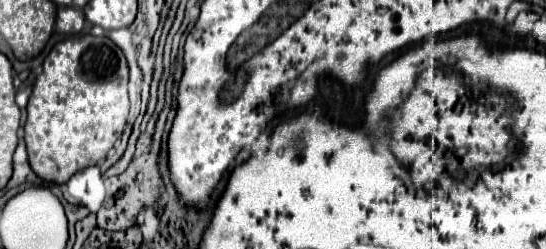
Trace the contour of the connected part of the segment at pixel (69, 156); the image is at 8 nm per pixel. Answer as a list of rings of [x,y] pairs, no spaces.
[[[81,34],[69,40],[57,42],[43,62],[43,72],[37,76],[33,84],[33,92],[27,104],[27,122],[25,130],[25,144],[29,152],[31,170],[45,182],[65,184],[75,172],[81,168],[93,166],[107,156],[113,148],[115,140],[125,130],[127,112],[129,112],[129,98],[127,98],[127,80],[129,80],[129,66],[127,60],[109,38],[105,36],[91,36]]]

